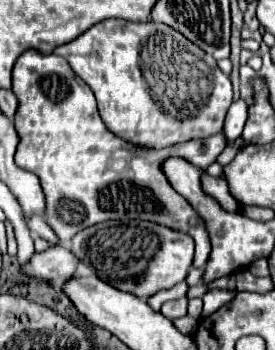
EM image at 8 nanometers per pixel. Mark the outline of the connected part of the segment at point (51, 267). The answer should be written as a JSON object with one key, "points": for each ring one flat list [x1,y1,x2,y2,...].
{"points":[[53,245,43,253,33,253,33,257,21,265,21,273,39,281,69,279,75,273,77,263,77,257,67,247]]}

